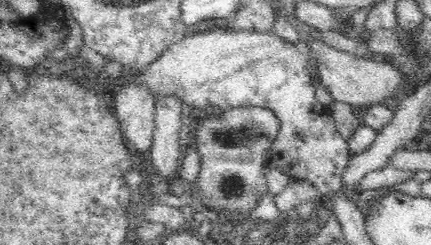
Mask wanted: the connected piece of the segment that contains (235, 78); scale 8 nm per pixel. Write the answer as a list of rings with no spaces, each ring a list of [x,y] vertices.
[[[208,27],[191,36],[185,36],[179,43],[172,43],[154,63],[138,69],[140,84],[154,92],[158,101],[164,96],[176,96],[196,110],[216,106],[222,110],[235,107],[265,107],[280,120],[280,131],[276,141],[266,153],[267,165],[282,171],[291,180],[308,180],[323,198],[340,191],[342,176],[353,156],[348,140],[338,132],[334,118],[329,116],[328,107],[316,98],[316,79],[310,61],[310,46],[300,39],[292,44],[272,32],[228,30]]]

